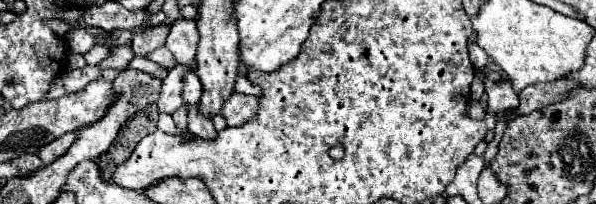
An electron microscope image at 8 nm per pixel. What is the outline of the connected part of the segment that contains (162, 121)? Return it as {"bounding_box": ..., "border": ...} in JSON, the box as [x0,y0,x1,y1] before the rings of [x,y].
{"bounding_box":[157,113,193,136],"border":[[[159,113],[157,127],[158,129],[170,135],[183,135],[183,136],[193,135],[187,128],[186,129],[177,128],[175,126],[172,116],[165,113]]]}

